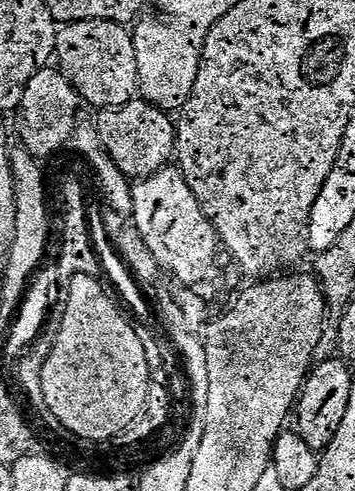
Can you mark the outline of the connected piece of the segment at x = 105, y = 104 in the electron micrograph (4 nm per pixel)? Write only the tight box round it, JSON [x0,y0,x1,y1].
[56,16,138,108]

